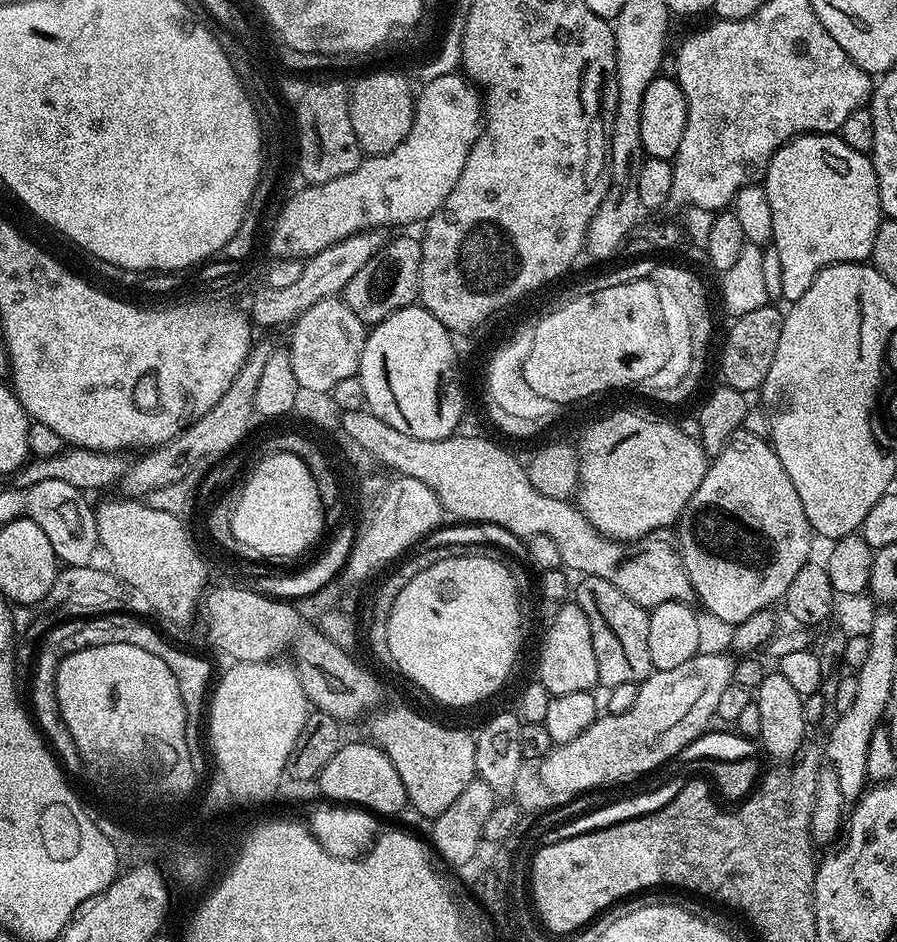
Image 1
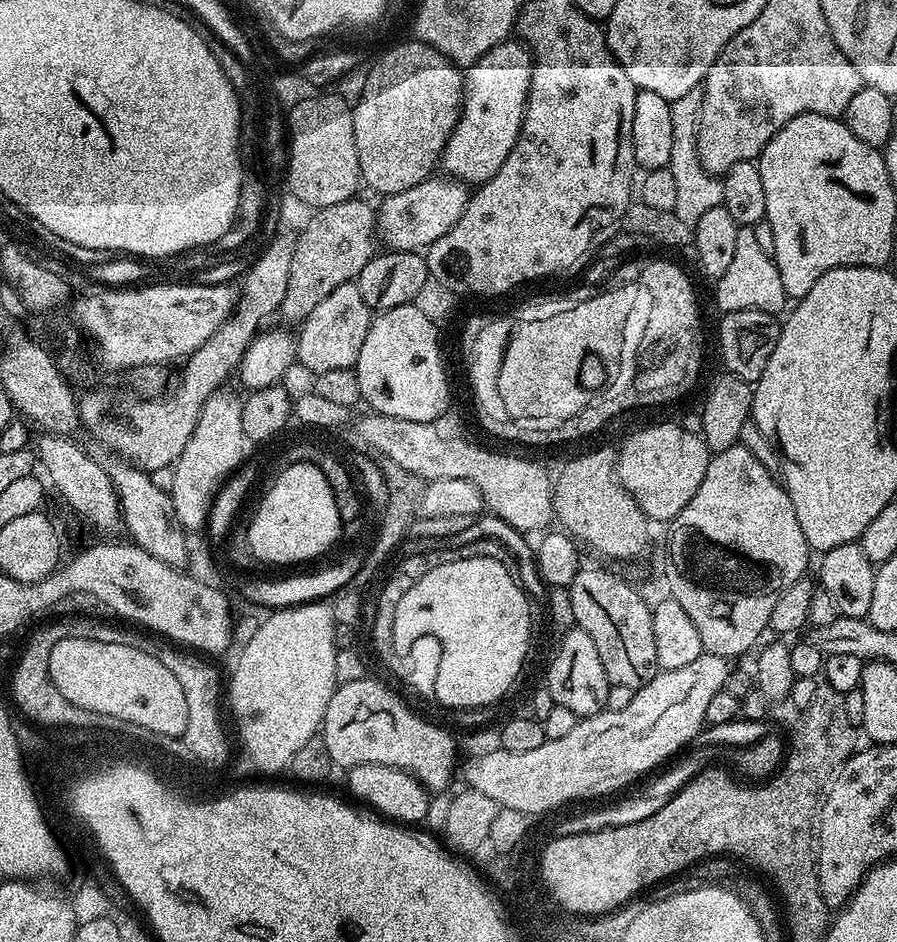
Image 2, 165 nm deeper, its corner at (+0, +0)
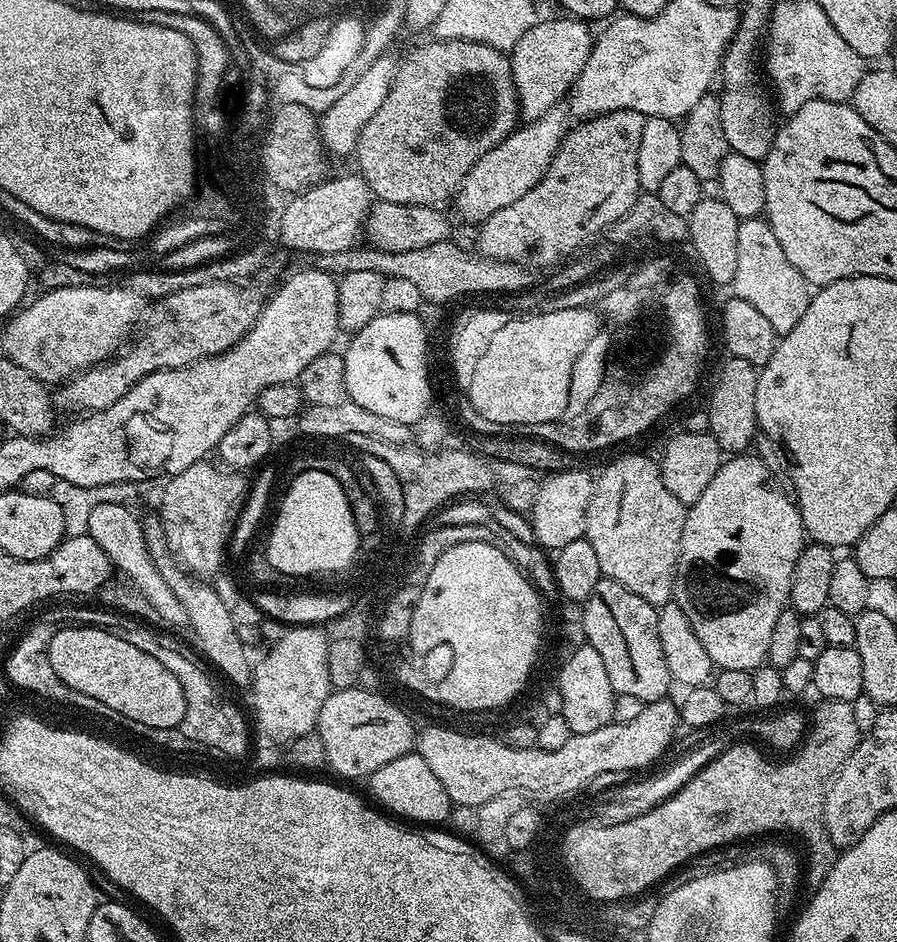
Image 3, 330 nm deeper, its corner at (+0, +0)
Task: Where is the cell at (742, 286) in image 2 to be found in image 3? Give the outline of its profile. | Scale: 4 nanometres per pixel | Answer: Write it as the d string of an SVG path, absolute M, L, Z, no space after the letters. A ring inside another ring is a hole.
M757 218L755 220L741 220L738 226L738 266L734 269L734 278L730 285L731 295L742 302L750 302L750 306L755 306L770 326L774 326L777 337L782 337L794 326L798 326L798 321L802 319L802 314L806 314L806 306L810 299L810 286L798 270L786 258L778 238L774 238L774 230L769 226L767 219Z

